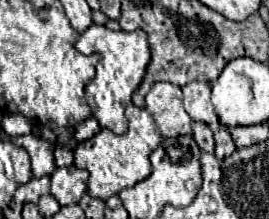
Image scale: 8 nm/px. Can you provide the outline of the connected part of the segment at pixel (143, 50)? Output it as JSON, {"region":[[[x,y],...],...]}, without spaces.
{"region":[[[89,26],[77,40],[75,48],[81,54],[99,54],[97,62],[97,76],[95,80],[85,88],[85,98],[87,104],[91,106],[93,116],[97,118],[101,128],[107,128],[115,134],[125,134],[127,132],[127,120],[125,120],[125,106],[131,102],[133,92],[139,88],[143,82],[143,76],[147,72],[147,66],[151,62],[151,50],[147,42],[147,34],[143,30],[135,32],[115,32],[105,26]]]}

